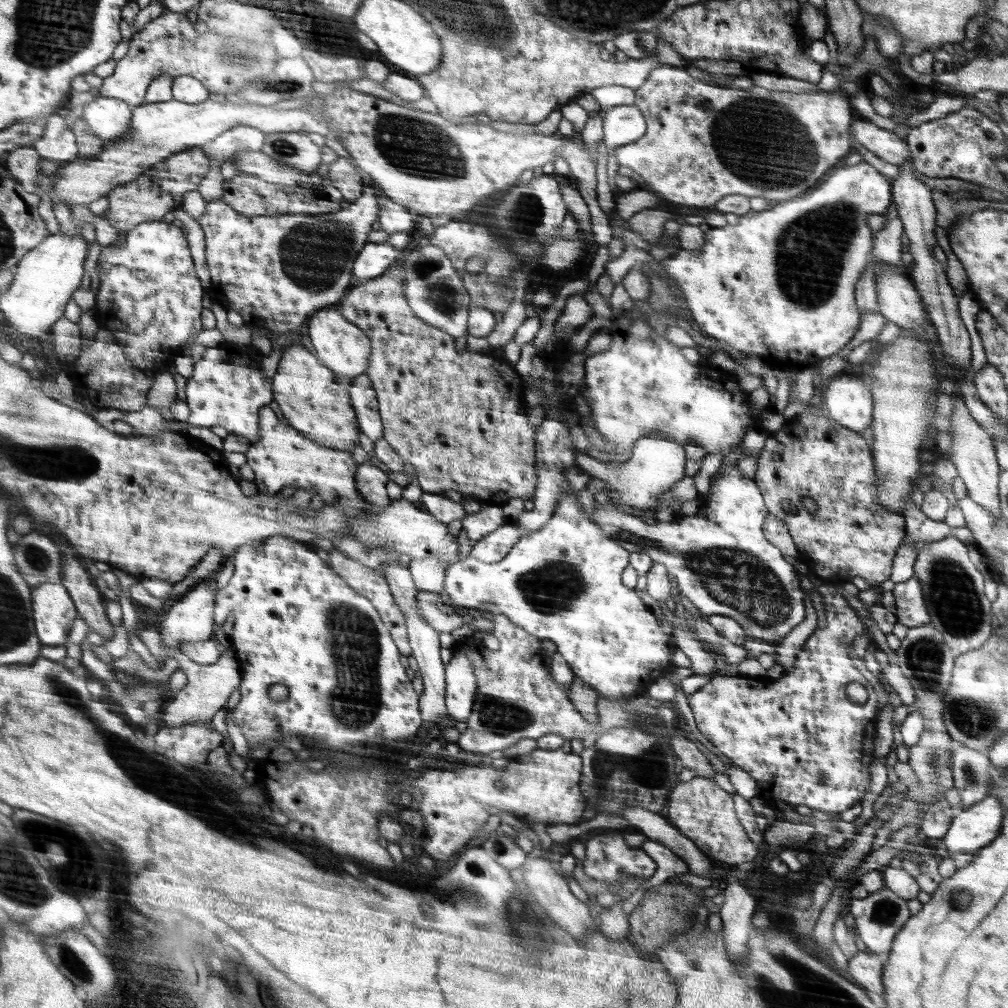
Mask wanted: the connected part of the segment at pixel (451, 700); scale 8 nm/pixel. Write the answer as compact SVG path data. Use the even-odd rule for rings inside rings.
M454 651L445 671L445 705L447 713L457 722L468 720L478 690L478 680L471 661L464 652Z

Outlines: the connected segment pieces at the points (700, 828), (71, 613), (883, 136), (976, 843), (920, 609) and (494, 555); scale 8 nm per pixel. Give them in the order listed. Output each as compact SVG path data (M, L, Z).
M684 776L680 784L672 791L671 800L665 813L666 819L672 826L687 836L698 846L706 844L710 850L710 856L728 865L750 862L758 852L754 842L748 838L744 828L740 826L736 814L732 796L727 790L723 790L716 784L713 778Z
M47 583L35 588L35 619L42 644L64 645L80 617L74 597L66 585Z
M857 116L852 124L852 136L858 144L873 152L878 158L890 164L902 165L912 162L912 152L907 141L893 131L882 130L866 117Z
M986 796L963 811L954 811L954 818L937 846L950 856L986 847L1002 830L1004 814L1003 805L994 796Z
M912 575L906 582L896 583L891 592L896 599L895 615L900 624L912 628L930 623L930 615L926 609L926 600L918 576Z
M508 522L476 542L470 550L469 557L485 564L501 562L515 547L515 544L523 539L523 536L526 536L526 533L523 532L523 526L516 522Z

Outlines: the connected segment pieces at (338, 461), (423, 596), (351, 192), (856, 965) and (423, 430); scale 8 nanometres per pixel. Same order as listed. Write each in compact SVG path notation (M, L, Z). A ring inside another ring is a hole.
M267 405L259 411L262 423L262 434L258 443L251 442L247 452L247 463L255 474L255 484L261 494L272 494L280 488L295 486L304 488L308 492L319 494L326 505L336 507L348 518L348 522L355 520L358 515L366 515L372 511L373 505L360 498L356 492L354 475L358 464L354 462L350 451L334 448L324 448L308 440L306 436L298 434L298 430L284 426L282 416L274 405Z
M420 590L416 596L416 603L418 603L418 611L422 613L424 619L439 633L451 633L464 624L462 614L460 616L454 614L452 608L440 600L438 593Z
M339 157L329 166L328 179L337 188L344 199L354 201L363 195L364 184L361 176L348 159Z
M859 951L848 960L848 974L862 988L868 988L870 994L884 994L882 984L883 965L876 952Z
M402 258L392 263L390 270L383 275L370 279L366 283L358 285L356 288L352 286L352 290L342 302L342 306L338 309L352 324L358 325L360 329L366 333L371 339L371 360L370 367L365 372L374 385L375 392L378 394L379 412L382 414L383 428L385 429L383 438L394 448L394 450L416 470L416 480L418 480L423 492L440 494L444 490L456 490L463 495L476 495L479 501L487 504L503 507L508 500L512 498L521 498L530 500L534 486L538 486L536 482L536 446L538 441L534 440L537 427L534 427L524 416L524 386L522 386L522 375L515 367L504 362L502 358L492 358L492 356L484 356L478 354L478 351L471 349L462 349L458 352L456 344L454 344L454 336L447 334L444 330L426 324L424 320L414 315L408 299L404 297L404 267L402 267Z

